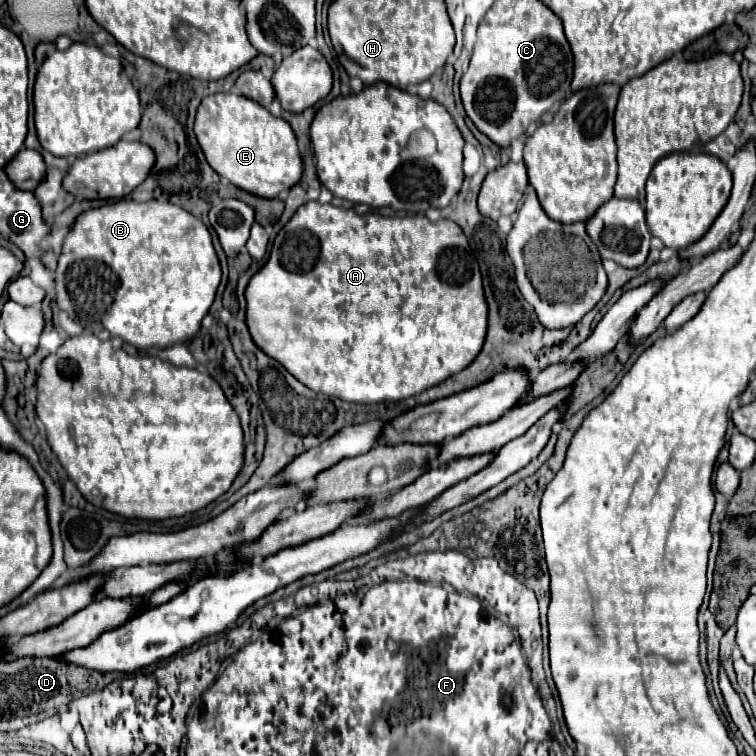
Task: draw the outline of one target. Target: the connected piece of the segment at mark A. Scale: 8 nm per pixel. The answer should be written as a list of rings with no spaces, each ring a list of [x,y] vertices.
[[[320,202],[300,206],[280,230],[268,262],[246,288],[246,302],[246,324],[258,348],[280,358],[308,388],[358,404],[406,400],[444,382],[472,364],[488,330],[480,266],[456,222],[358,214]]]

